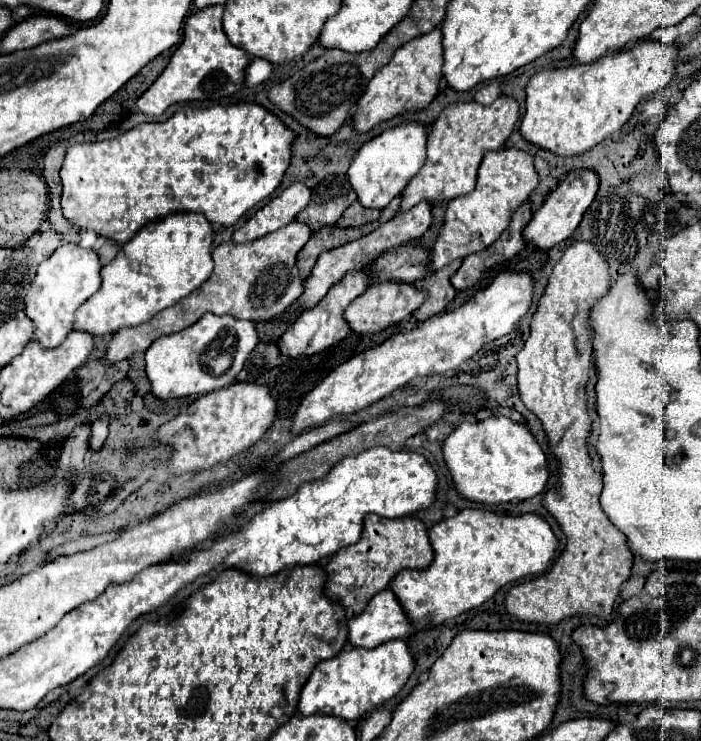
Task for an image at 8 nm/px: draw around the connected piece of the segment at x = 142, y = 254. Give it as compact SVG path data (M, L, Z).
M169 213L159 221L147 223L145 229L139 229L139 233L121 247L117 257L101 269L101 289L77 309L73 329L107 335L149 321L155 313L189 295L211 275L211 247L213 229L201 213Z

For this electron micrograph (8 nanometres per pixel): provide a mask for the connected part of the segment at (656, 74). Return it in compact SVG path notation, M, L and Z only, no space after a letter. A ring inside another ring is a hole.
M643 39L633 49L611 51L593 63L545 69L527 85L525 117L519 131L525 141L559 155L577 155L621 129L641 99L666 88L675 75L679 45Z

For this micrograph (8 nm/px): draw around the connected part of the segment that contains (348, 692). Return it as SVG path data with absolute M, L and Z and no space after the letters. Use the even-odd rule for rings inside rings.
M395 639L387 641L375 649L351 647L343 649L335 657L321 661L307 685L303 685L303 693L299 699L299 713L303 715L337 715L347 721L357 721L365 713L381 707L389 701L409 679L415 669L415 659L409 653L405 641Z

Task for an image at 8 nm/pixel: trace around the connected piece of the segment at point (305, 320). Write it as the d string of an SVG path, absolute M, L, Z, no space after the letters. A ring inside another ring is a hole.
M367 267L365 269L359 269L359 271L351 271L347 273L339 283L335 283L329 293L313 307L313 309L305 309L301 311L301 315L295 319L295 323L283 333L281 341L279 341L279 349L283 355L289 355L289 357L299 357L299 355L313 355L313 353L319 353L335 343L339 343L341 339L345 339L351 329L343 317L343 311L347 309L347 305L359 297L365 289L367 289Z

